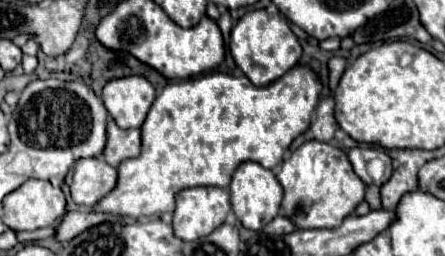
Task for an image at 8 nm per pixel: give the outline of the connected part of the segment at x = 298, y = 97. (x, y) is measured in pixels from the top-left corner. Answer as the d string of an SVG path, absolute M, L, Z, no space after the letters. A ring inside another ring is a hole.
M296 65L280 79L266 87L256 87L248 77L232 77L224 73L208 73L178 83L168 83L152 103L142 125L142 153L136 159L126 159L118 167L118 189L100 201L94 209L122 217L150 217L174 211L174 197L178 191L198 185L228 187L234 169L242 161L256 161L266 169L282 163L290 143L308 129L322 83L310 65Z

